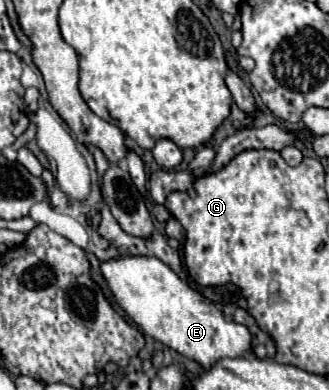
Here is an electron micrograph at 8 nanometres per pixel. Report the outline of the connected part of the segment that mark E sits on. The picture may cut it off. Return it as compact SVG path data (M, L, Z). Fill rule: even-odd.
M125 257L101 263L101 273L127 315L151 337L175 349L201 367L211 369L219 359L249 357L251 333L245 325L227 321L212 301L177 277L171 267L155 257Z

